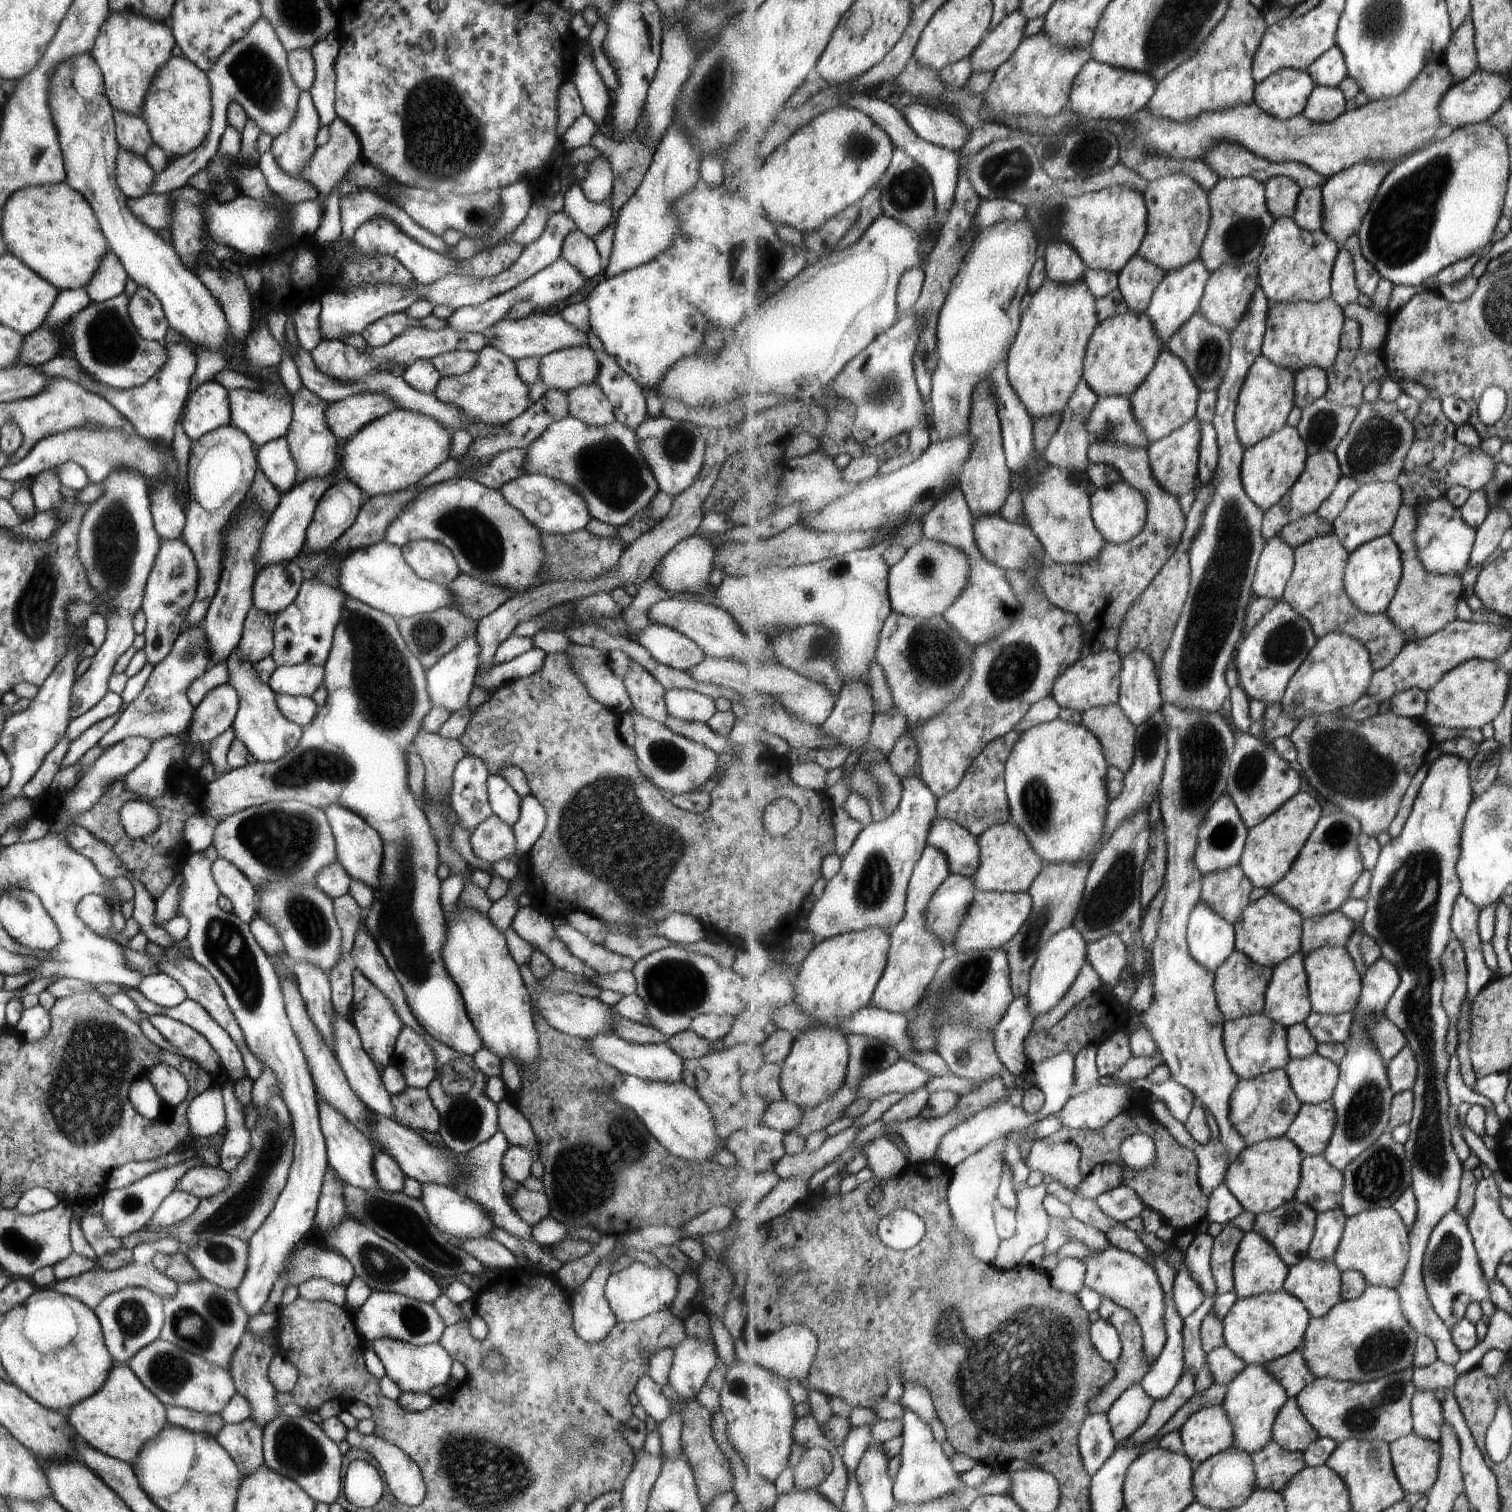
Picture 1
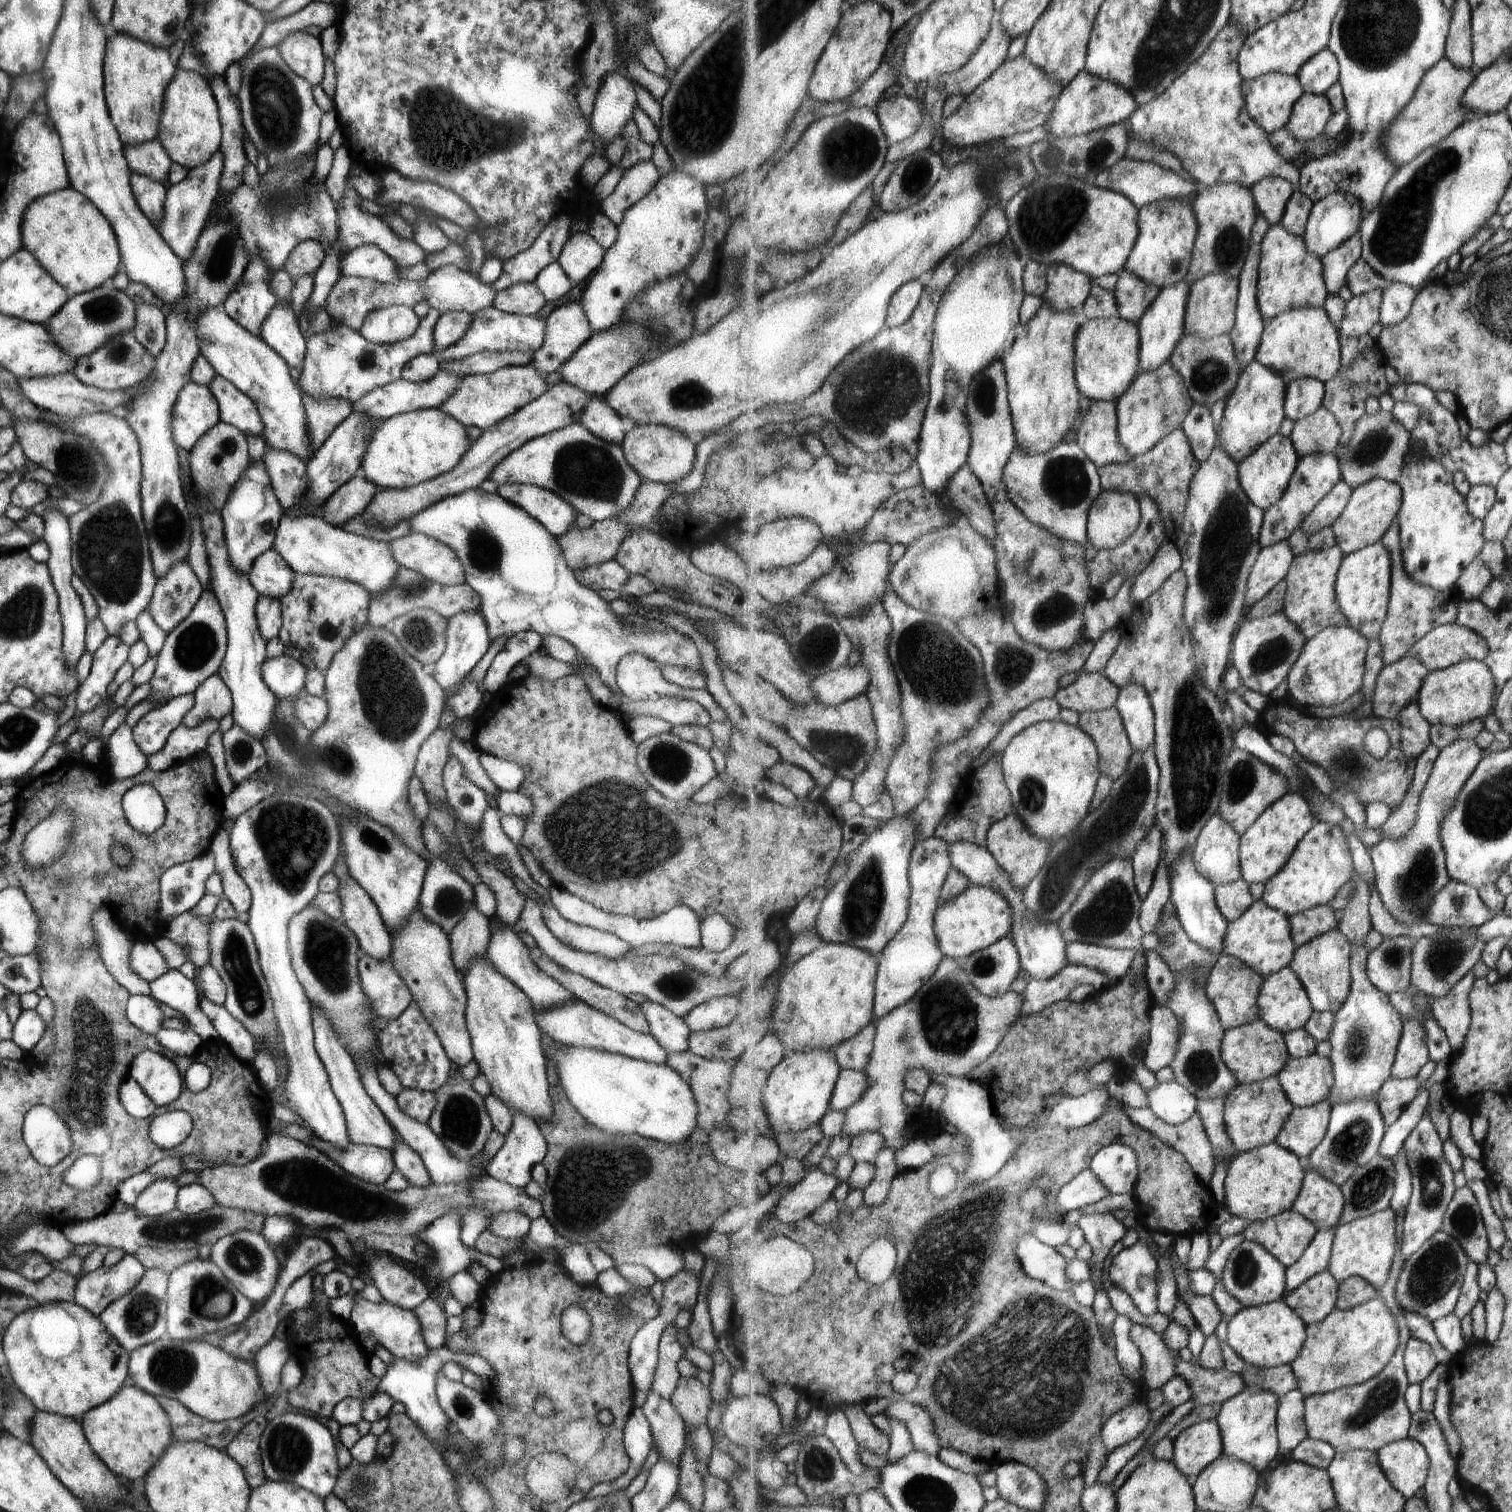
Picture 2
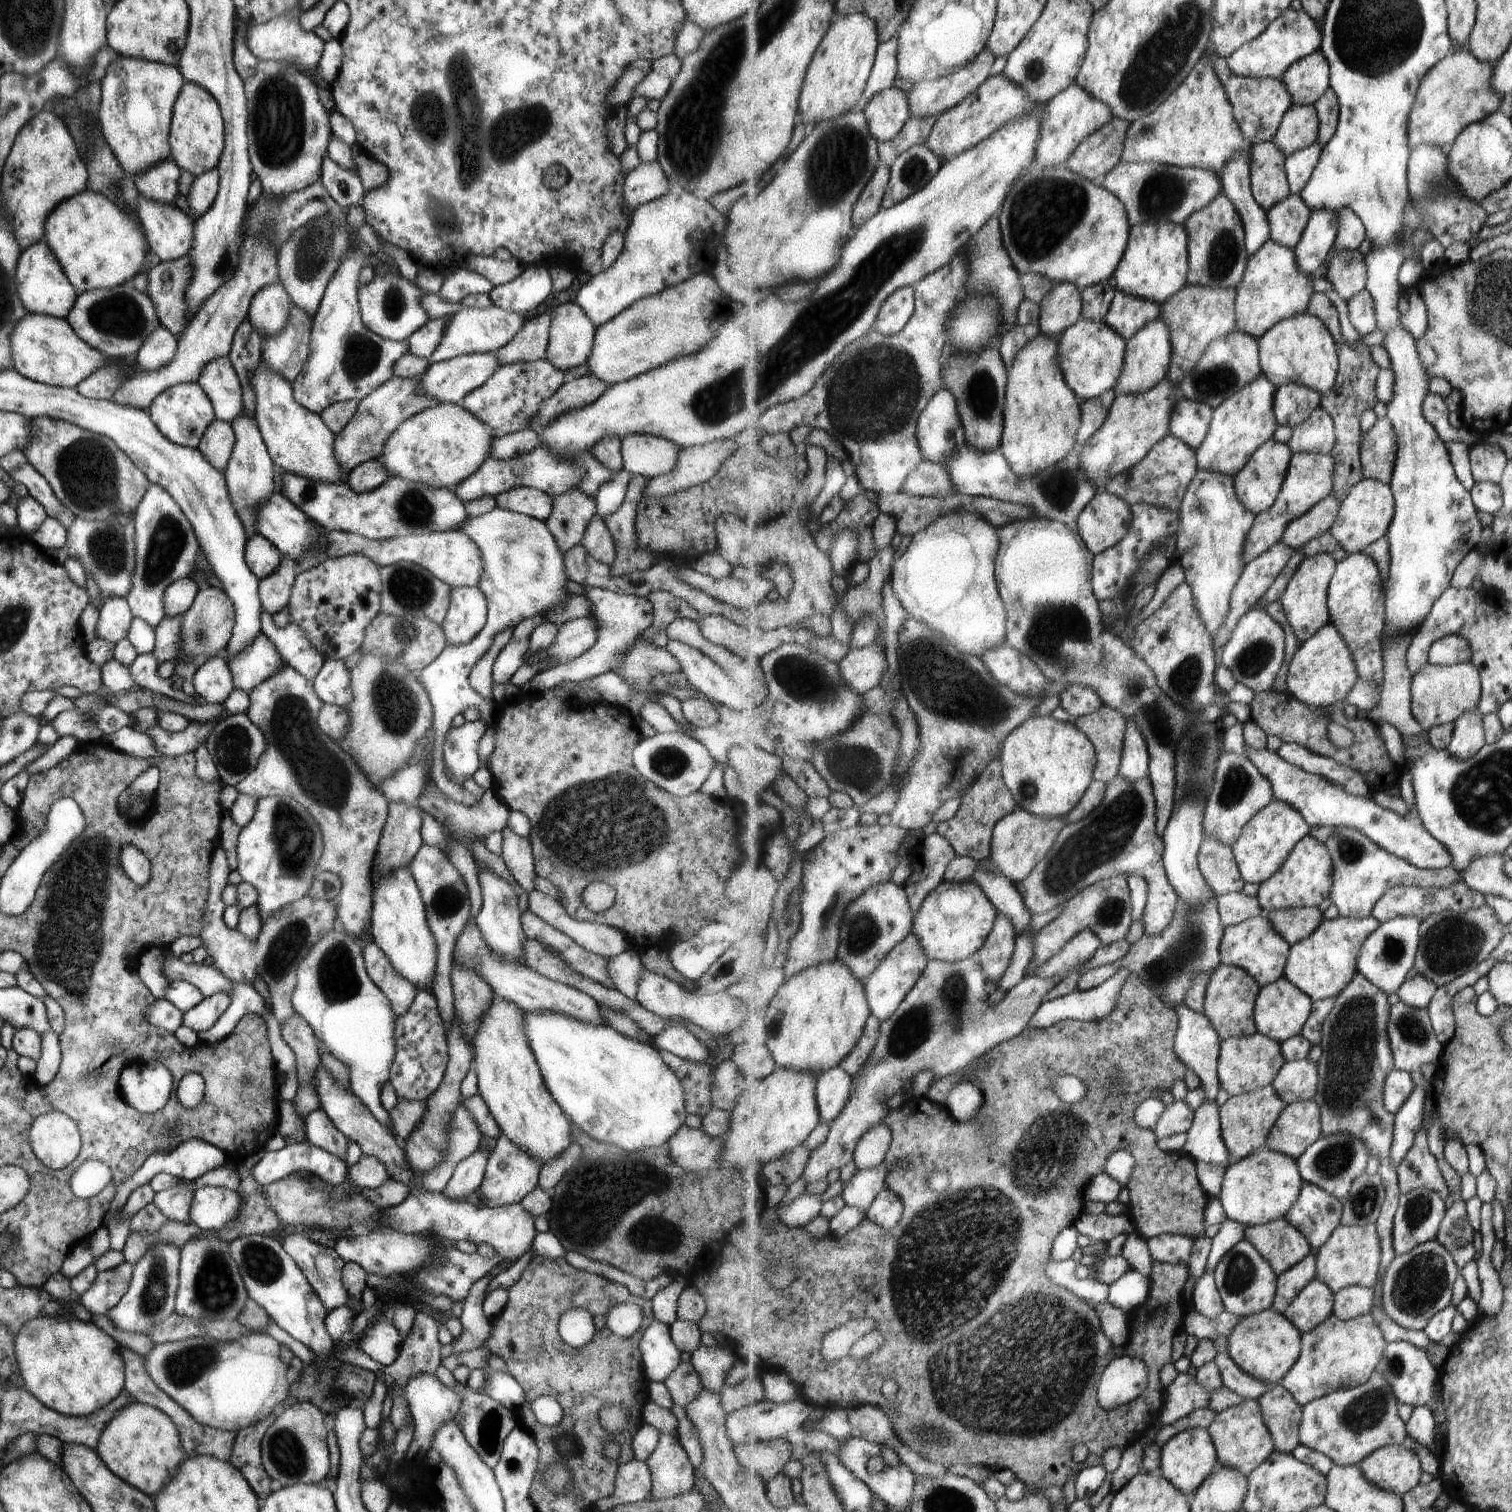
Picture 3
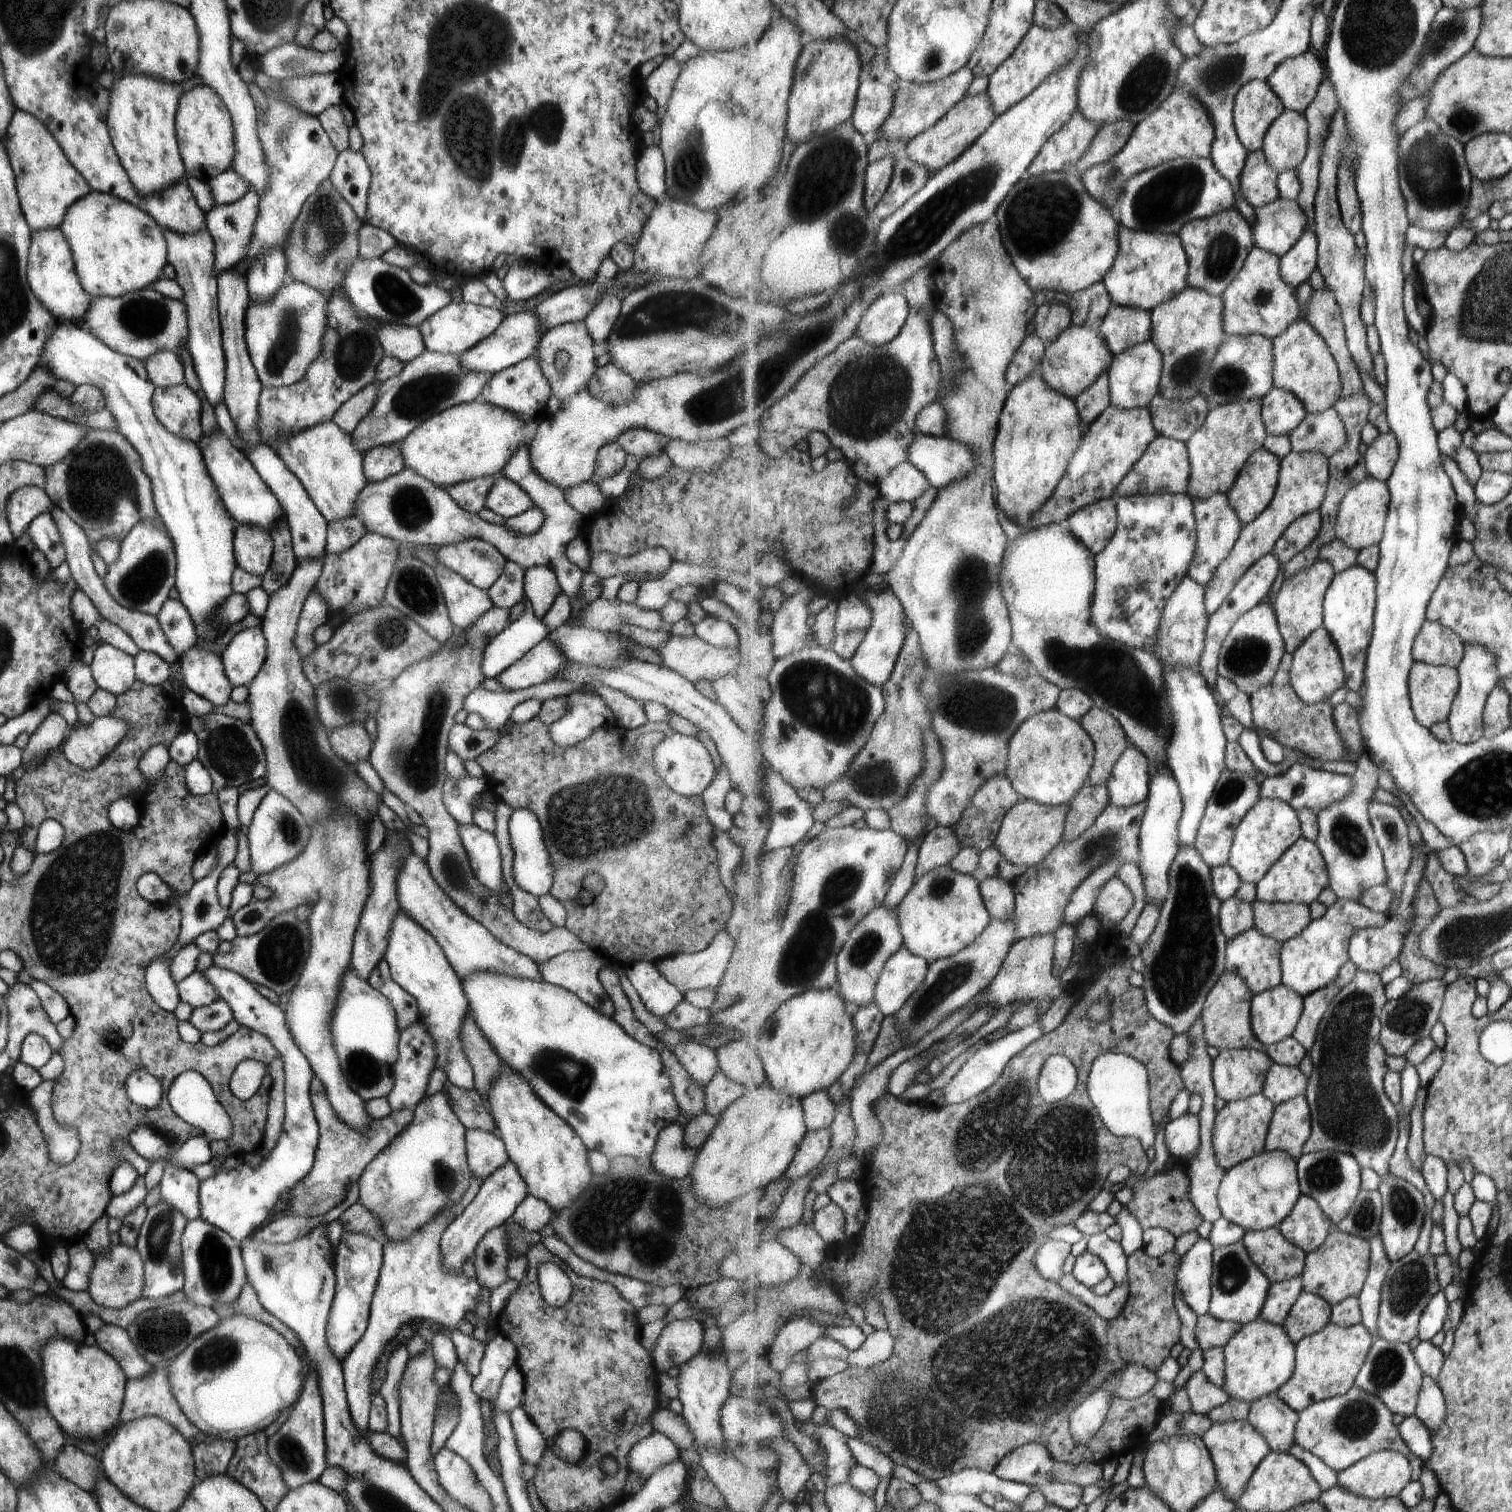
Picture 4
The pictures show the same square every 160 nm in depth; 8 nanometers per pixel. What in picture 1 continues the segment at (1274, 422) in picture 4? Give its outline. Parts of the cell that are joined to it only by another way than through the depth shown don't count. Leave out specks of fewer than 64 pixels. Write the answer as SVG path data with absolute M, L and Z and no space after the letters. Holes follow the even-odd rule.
M1309 367L1296 374L1296 406L1307 409L1316 400L1326 396L1329 390L1328 374L1319 367Z

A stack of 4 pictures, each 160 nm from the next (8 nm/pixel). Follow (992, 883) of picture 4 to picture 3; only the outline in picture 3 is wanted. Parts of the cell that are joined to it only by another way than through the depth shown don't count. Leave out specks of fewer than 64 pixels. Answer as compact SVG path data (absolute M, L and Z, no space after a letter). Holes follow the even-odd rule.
M998 911L996 925L981 950L977 952L977 960L984 966L984 973L988 974L991 982L999 982L1009 968L1017 929L1012 918L1004 912Z

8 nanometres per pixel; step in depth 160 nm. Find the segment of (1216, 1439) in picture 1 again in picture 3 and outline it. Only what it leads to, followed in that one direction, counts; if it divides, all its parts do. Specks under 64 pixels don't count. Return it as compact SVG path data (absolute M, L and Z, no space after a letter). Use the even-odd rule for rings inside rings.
M1189 1429L1170 1438L1162 1446L1159 1474L1172 1482L1185 1496L1191 1497L1208 1480L1218 1461L1210 1432L1205 1429Z

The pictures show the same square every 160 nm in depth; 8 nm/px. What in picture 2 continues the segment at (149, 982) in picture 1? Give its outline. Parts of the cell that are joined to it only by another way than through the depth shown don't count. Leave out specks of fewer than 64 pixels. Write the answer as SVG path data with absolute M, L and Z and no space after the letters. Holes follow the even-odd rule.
M169 969L149 983L151 995L157 1002L173 1008L188 1021L191 1030L203 1042L218 1041L218 1034L207 1017L199 1010L198 992L191 979L177 969Z

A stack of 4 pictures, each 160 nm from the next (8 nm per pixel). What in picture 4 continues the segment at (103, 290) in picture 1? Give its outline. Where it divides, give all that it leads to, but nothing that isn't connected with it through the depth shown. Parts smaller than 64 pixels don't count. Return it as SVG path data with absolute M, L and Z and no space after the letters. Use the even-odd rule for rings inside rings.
M248 184L248 189L235 202L226 205L215 205L205 213L206 230L211 235L213 241L213 255L215 256L213 260L213 269L215 270L216 276L227 267L234 266L238 262L241 263L243 259L244 264L246 263L245 254L247 254L246 251L253 230L253 223L257 218L257 205L257 192L255 192L253 186ZM161 276L151 286L138 291L131 291L113 298L92 297L81 320L85 321L88 332L96 336L111 350L144 361L149 355L157 351L171 351L176 354L178 348L186 346L188 328L186 308L182 298L183 293L179 285L173 279L166 279L165 276Z

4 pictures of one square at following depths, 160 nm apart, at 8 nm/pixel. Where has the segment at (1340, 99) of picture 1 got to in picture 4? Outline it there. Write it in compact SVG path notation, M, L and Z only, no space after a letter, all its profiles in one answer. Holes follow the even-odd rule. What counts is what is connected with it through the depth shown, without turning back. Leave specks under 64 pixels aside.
M1285 111L1269 127L1263 152L1269 166L1279 174L1298 169L1308 156L1310 126L1301 113Z

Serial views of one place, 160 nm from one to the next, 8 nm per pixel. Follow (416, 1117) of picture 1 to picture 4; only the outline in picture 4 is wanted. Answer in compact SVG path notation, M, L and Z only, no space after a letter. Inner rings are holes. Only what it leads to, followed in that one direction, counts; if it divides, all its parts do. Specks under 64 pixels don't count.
M313 1075L309 1085L309 1098L318 1124L318 1143L314 1152L314 1161L309 1172L297 1181L289 1190L287 1215L311 1218L321 1216L337 1206L347 1194L351 1182L357 1182L362 1170L371 1159L387 1146L411 1122L413 1109L391 1111L380 1119L371 1119L364 1129L355 1130L347 1126L333 1110L321 1081Z

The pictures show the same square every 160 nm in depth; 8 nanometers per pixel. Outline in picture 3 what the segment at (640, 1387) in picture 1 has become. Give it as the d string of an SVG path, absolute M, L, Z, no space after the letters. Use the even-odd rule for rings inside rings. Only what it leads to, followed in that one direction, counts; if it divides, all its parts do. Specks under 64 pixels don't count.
M659 1433L655 1448L645 1460L650 1470L651 1488L644 1500L663 1500L686 1493L694 1484L695 1468L689 1462L686 1452L673 1435Z

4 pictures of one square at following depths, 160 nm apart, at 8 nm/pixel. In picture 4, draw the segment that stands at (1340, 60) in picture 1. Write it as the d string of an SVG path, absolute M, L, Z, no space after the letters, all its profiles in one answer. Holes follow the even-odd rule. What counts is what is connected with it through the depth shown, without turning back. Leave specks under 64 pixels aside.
M1311 49L1302 55L1286 58L1277 70L1268 78L1269 86L1283 101L1287 111L1304 114L1307 107L1314 101L1322 82L1327 78L1327 70L1323 61Z

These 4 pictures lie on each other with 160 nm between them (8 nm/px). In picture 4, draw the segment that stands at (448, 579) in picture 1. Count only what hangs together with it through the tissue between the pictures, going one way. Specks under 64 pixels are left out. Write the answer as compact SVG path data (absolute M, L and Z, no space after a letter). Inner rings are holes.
M355 516L333 521L326 526L325 552L340 553L353 546L363 535L363 524ZM465 539L432 549L438 563L482 591L497 580L506 561L494 546L479 539Z

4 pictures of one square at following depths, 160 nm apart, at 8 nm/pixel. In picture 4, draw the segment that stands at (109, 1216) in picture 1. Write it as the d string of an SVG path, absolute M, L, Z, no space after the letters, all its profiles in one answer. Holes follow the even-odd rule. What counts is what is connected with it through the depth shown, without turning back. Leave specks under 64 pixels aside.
M165 1165L158 1182L160 1198L165 1199L173 1208L179 1210L185 1218L200 1216L198 1186L200 1178L196 1178L190 1170L177 1169L173 1165Z

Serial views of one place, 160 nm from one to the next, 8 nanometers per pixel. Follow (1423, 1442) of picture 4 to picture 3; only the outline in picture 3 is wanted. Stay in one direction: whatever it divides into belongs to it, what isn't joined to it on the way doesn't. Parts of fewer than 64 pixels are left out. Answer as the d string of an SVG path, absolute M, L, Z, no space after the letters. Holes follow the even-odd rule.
M1425 1404L1415 1406L1406 1425L1409 1441L1415 1440L1426 1446L1439 1462L1441 1453L1435 1451L1435 1426L1437 1424L1433 1411Z

